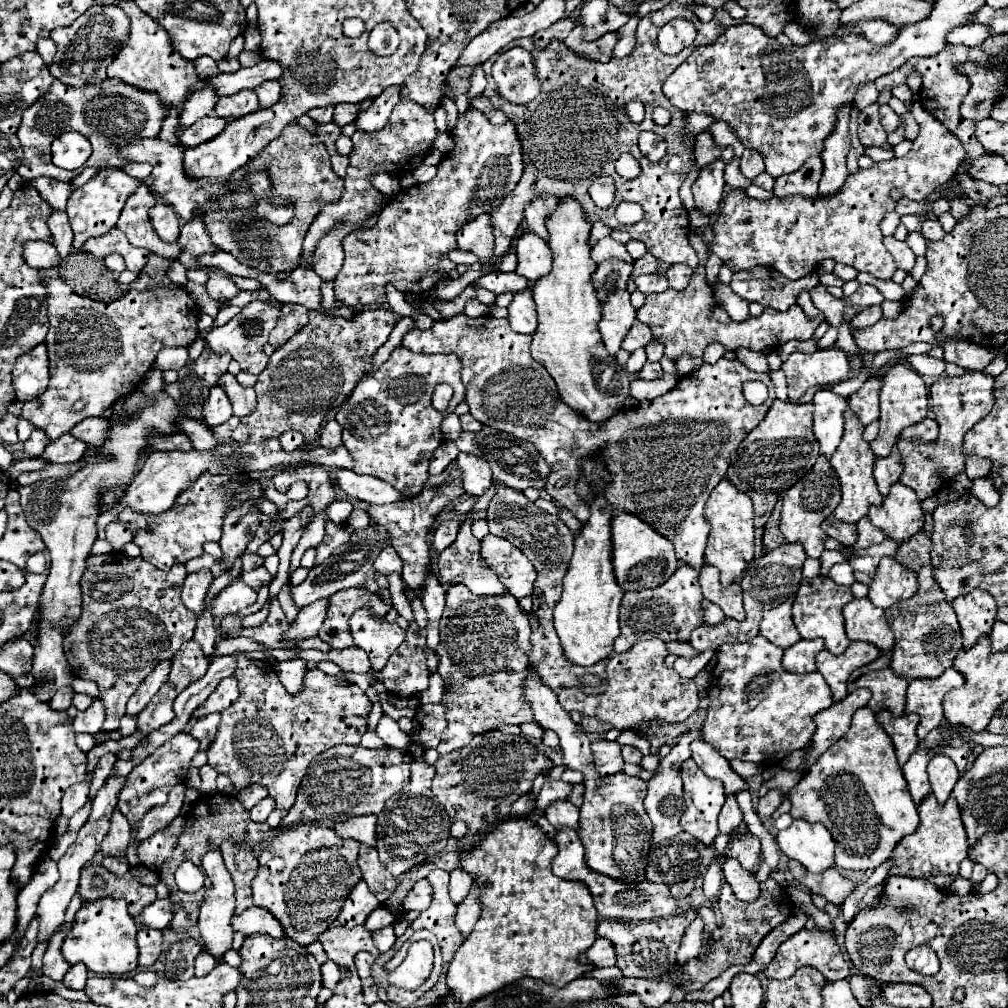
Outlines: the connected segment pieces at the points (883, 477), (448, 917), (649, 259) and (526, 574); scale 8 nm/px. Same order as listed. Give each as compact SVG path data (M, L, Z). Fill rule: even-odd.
M895 445L889 456L875 460L875 480L877 480L879 492L883 496L887 496L891 484L895 484L899 480L899 476L901 476L901 456Z
M431 870L427 880L431 882L431 886L435 890L433 902L425 912L421 912L411 922L411 926L407 928L404 935L396 939L393 949L395 951L400 949L414 930L425 928L437 936L441 950L443 950L443 970L447 970L449 960L453 958L455 950L463 944L465 938L461 936L461 932L457 932L457 926L455 926L455 904L449 896L449 872Z
M647 252L643 258L635 260L635 264L633 264L633 274L631 274L631 278L629 278L627 290L633 292L633 290L635 290L635 278L641 276L641 274L653 274L653 272L657 272L657 266L659 266L657 258L655 258L653 254L649 254L649 252Z
M487 534L481 540L481 556L487 566L491 566L505 588L519 600L533 594L533 584L537 580L537 570L527 560L523 552L519 552L511 542Z

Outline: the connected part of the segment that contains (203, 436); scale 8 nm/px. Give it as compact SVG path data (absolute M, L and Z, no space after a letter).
M183 418L183 420L179 420L177 428L179 428L185 436L189 436L193 448L197 448L197 450L213 450L213 448L217 446L211 428L207 428L207 426L201 424L201 422L193 422L193 420Z

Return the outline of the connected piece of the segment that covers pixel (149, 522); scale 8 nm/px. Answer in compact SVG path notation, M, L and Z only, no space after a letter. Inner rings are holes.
M209 472L201 474L197 482L187 488L185 492L179 494L175 504L163 512L161 516L141 516L137 512L125 512L117 516L115 520L121 520L129 526L133 534L133 542L141 548L141 558L151 562L153 566L161 570L169 570L175 563L186 563L191 558L197 558L203 554L203 542L207 540L219 540L221 538L221 526L223 526L223 516L225 516L225 506L231 502L237 506L239 502L247 500L247 492L241 492L235 500L230 496L223 496L219 492L219 486L231 480L229 476L213 476Z

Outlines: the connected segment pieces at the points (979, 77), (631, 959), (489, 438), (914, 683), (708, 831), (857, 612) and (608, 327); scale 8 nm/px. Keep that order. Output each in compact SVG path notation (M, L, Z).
M961 64L957 66L971 82L971 92L963 98L961 114L973 122L979 122L989 116L991 106L997 98L997 70L989 70L975 64Z
M687 910L685 914L663 918L657 922L615 922L601 920L597 926L597 936L609 938L617 950L617 966L627 978L647 978L659 980L675 968L675 954L681 946L685 928L695 920L697 912Z
M483 426L481 432L463 432L455 444L457 444L459 452L467 452L467 454L475 454L479 458L485 458L491 464L493 480L497 480L509 488L515 488L515 490L543 488L547 472L551 470L545 464L545 460L541 458L541 454L533 448L533 444L519 440L511 434L503 434L499 430L493 430L489 426Z
M949 668L939 678L933 680L911 680L907 690L907 706L905 712L917 712L921 716L921 722L917 726L917 736L923 740L933 728L937 728L943 722L943 696L959 688L963 684L963 676Z
M687 760L683 764L683 792L685 812L681 816L681 828L705 846L711 846L719 834L717 816L725 802L721 780L705 776L693 760Z
M853 598L849 604L845 604L843 618L849 640L871 642L879 650L891 652L893 632L887 626L885 612L873 606L867 598Z
M615 292L607 296L607 302L603 304L603 318L599 322L599 330L605 342L605 348L611 356L615 356L621 348L621 342L625 340L629 328L635 322L635 308L629 302L629 292Z

